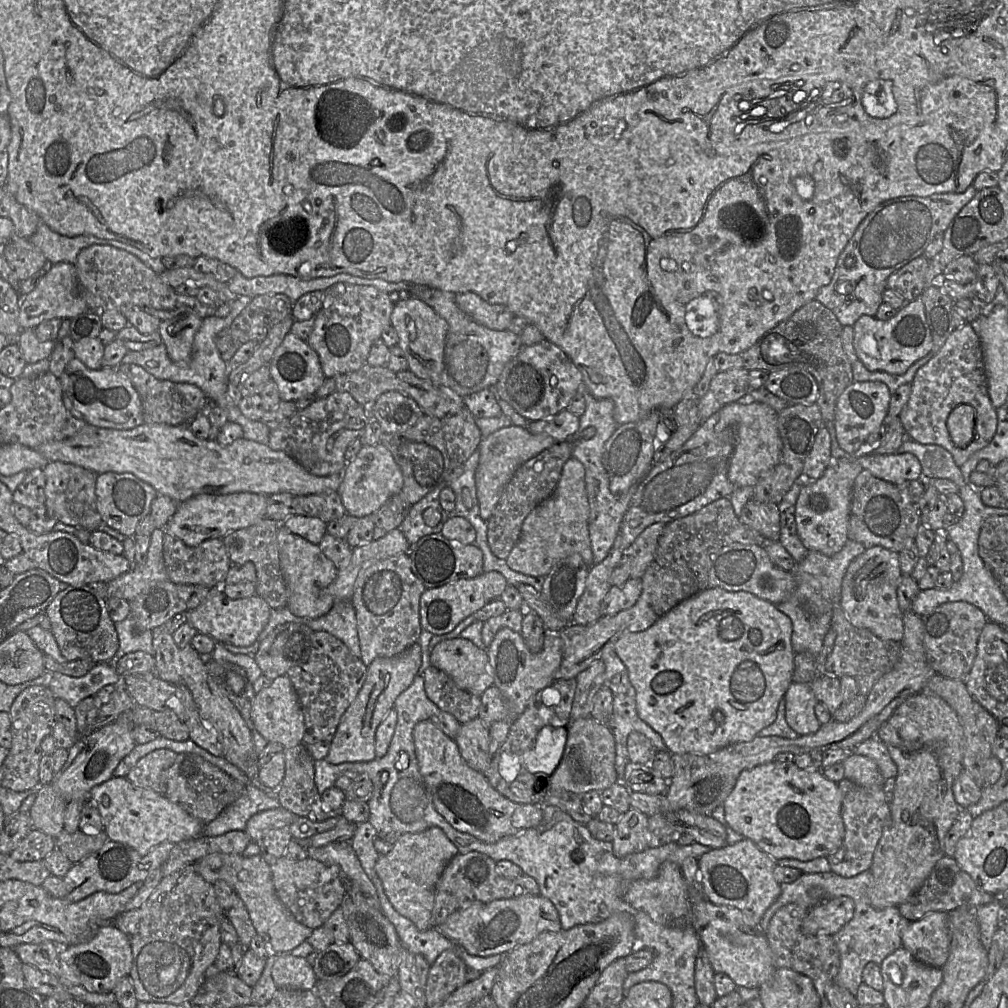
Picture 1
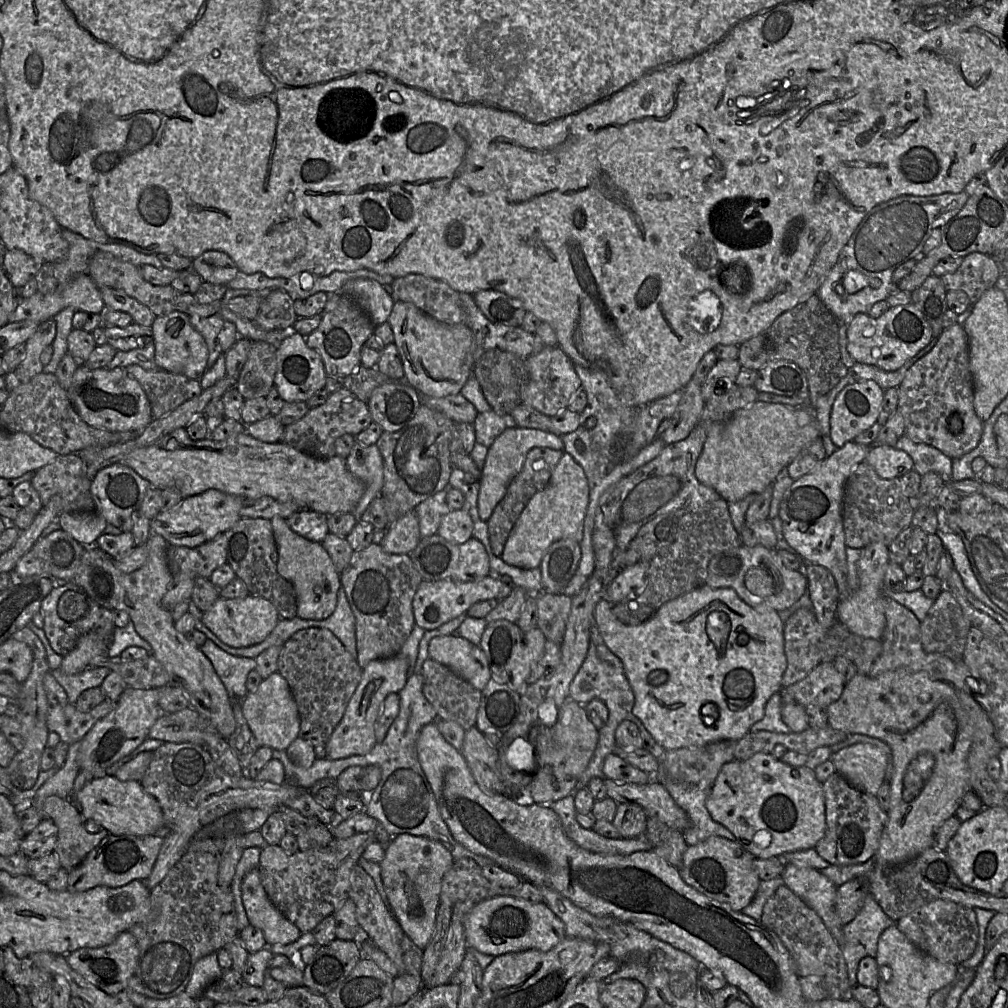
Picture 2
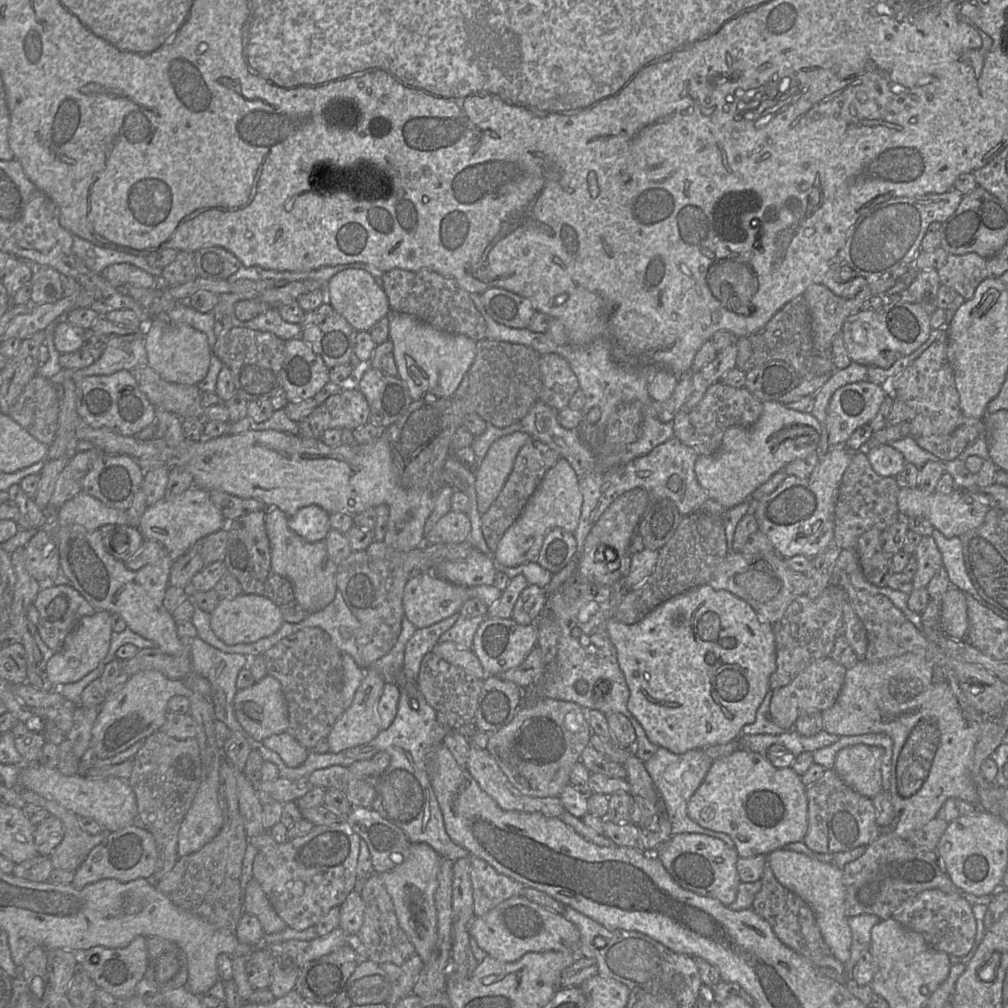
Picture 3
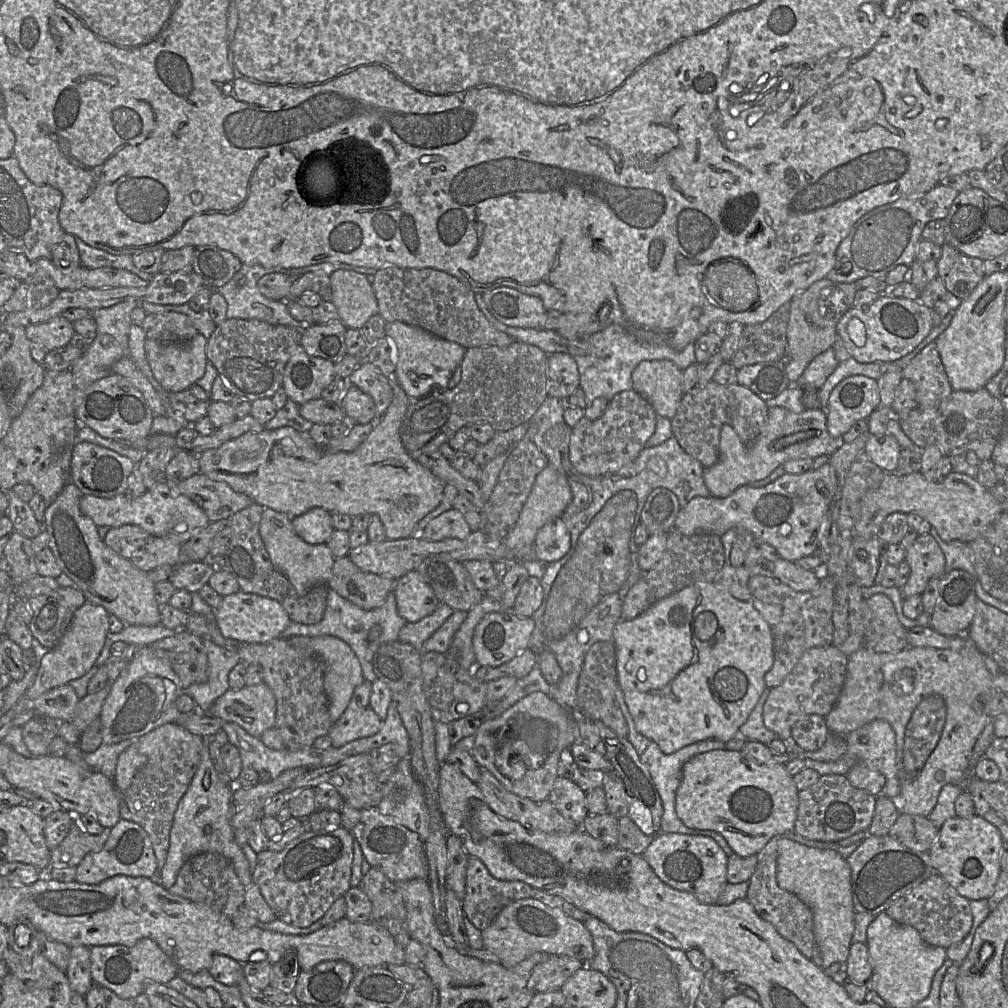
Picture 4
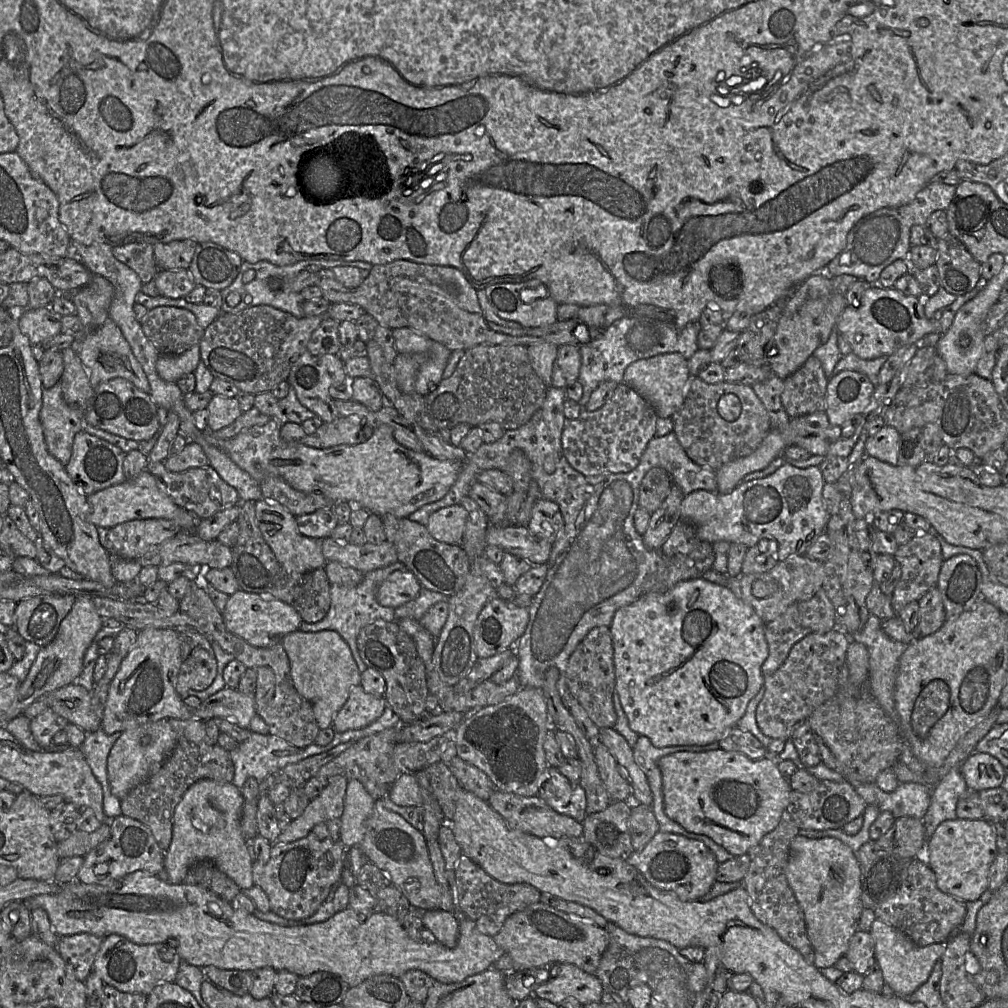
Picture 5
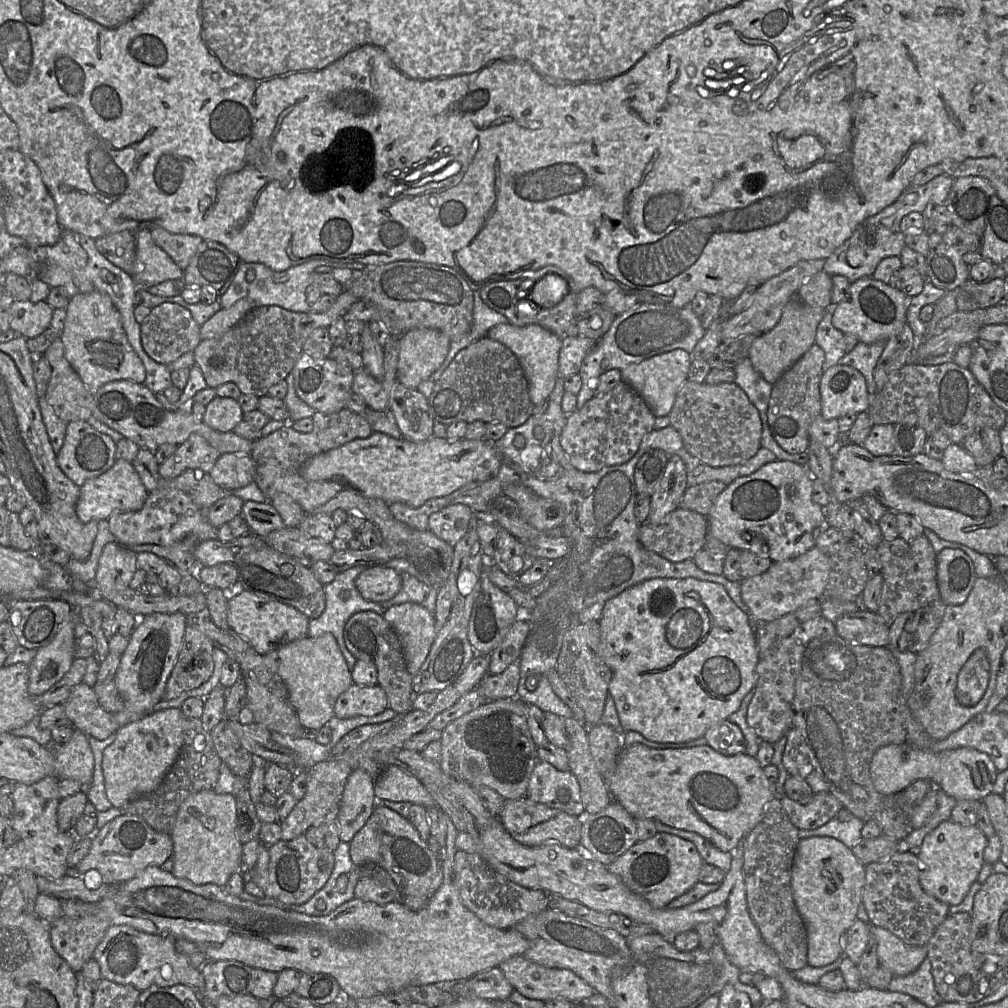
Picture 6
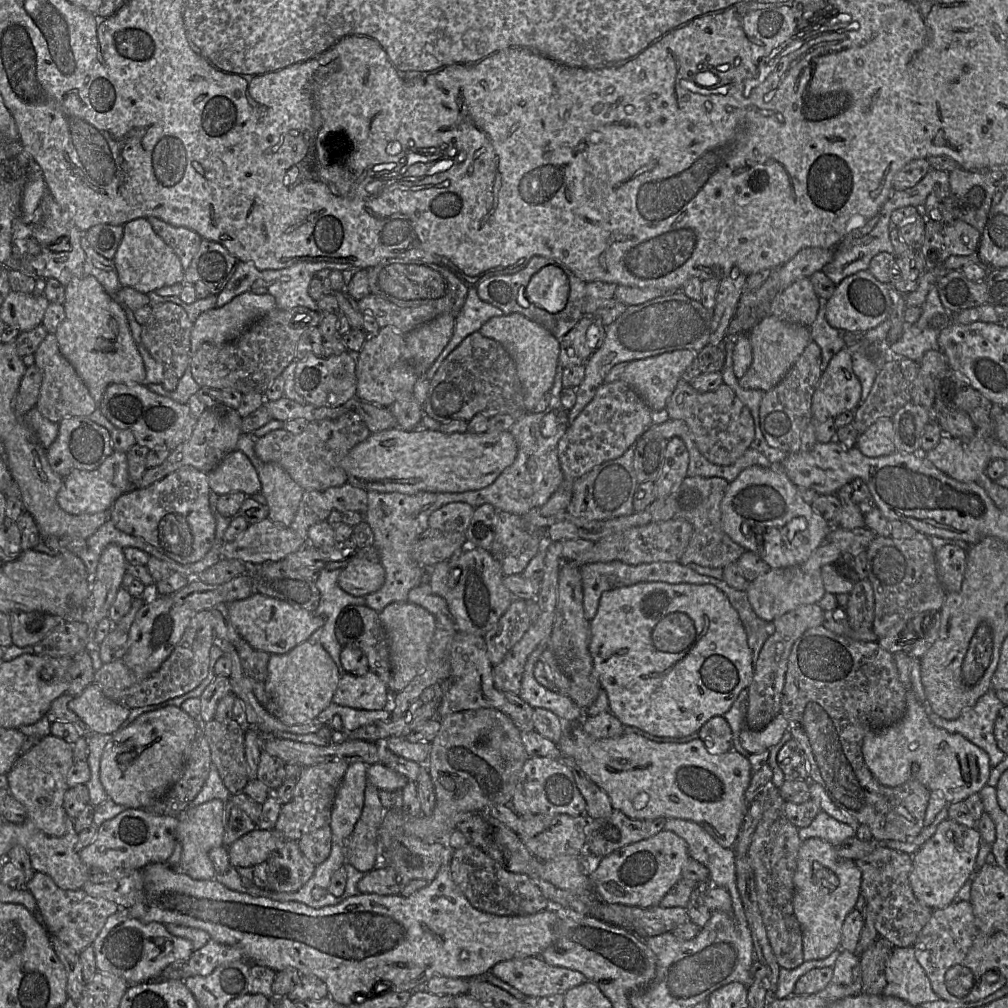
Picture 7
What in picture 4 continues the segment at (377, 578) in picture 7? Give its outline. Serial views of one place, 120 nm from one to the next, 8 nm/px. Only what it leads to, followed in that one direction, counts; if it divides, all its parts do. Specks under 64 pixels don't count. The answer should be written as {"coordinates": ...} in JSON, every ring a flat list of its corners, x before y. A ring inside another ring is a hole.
{"coordinates":[[416,570,397,579,393,593,397,612,406,622,420,621,432,614,440,604,433,589]]}

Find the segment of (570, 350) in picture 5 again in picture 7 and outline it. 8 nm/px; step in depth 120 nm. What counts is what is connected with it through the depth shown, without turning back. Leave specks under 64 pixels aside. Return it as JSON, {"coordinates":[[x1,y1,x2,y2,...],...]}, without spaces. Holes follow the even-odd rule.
{"coordinates":[[584,315,574,328,559,339,558,364,563,368,585,364,602,346,605,339,605,328,600,318]]}

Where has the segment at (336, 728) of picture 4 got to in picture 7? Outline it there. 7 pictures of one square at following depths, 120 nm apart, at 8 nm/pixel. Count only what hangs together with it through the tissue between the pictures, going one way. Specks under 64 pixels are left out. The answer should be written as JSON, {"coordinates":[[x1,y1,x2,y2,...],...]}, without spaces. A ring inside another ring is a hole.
{"coordinates":[[372,671,363,676,341,674,333,702,361,710,383,710,389,708,391,693,387,685]]}

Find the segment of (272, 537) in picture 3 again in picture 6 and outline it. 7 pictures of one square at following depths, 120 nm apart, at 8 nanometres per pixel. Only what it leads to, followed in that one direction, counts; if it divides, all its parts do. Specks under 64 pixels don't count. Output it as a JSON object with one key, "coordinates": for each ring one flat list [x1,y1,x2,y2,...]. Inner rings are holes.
{"coordinates":[[244,501,240,515,246,520,251,533,259,537,265,537,273,530,286,527,270,502]]}

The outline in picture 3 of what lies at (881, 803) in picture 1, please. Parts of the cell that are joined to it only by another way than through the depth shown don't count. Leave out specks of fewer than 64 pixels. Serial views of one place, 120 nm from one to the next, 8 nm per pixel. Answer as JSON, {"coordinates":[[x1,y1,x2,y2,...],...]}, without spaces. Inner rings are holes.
{"coordinates":[[825,770,816,782,806,788,806,796,808,829,803,842,814,852,835,854,860,846,867,847,882,833,882,829,876,823,876,811,872,799,851,789,834,770]]}

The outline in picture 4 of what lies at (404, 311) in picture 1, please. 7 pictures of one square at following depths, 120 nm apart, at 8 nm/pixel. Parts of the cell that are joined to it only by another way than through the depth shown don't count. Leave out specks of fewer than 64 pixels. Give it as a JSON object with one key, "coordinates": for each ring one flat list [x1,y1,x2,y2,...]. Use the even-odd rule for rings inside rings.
{"coordinates":[[400,321,386,322,385,335,391,338,397,350,397,363,395,367,396,379,411,400,427,397,434,390,448,389,448,382,456,367,462,362,466,352,463,346,438,337,422,328,411,326]]}

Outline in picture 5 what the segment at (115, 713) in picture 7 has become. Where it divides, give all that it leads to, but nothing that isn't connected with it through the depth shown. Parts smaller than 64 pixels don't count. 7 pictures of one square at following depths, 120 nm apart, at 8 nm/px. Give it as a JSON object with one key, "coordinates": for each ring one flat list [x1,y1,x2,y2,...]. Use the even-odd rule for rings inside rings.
{"coordinates":[[70,683,49,694,49,707,69,723,85,732,96,732,102,728,102,720,91,705,91,691,79,684]]}

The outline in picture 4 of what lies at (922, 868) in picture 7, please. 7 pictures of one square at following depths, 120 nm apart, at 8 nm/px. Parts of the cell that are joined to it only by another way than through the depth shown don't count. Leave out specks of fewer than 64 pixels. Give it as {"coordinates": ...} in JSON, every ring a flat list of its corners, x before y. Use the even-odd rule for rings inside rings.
{"coordinates":[[981,816,954,817,946,820,929,850,931,863,957,892,968,900,989,899,994,893,1001,870,1003,837,1000,831]]}

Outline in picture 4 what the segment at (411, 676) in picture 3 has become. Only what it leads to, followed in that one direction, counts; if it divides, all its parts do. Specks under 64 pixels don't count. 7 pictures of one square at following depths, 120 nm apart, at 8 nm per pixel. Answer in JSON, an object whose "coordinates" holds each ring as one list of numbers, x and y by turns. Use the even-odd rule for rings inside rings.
{"coordinates":[[440,603,436,610,418,622,407,622,399,632,399,641,421,651,423,643,453,614,454,610]]}

